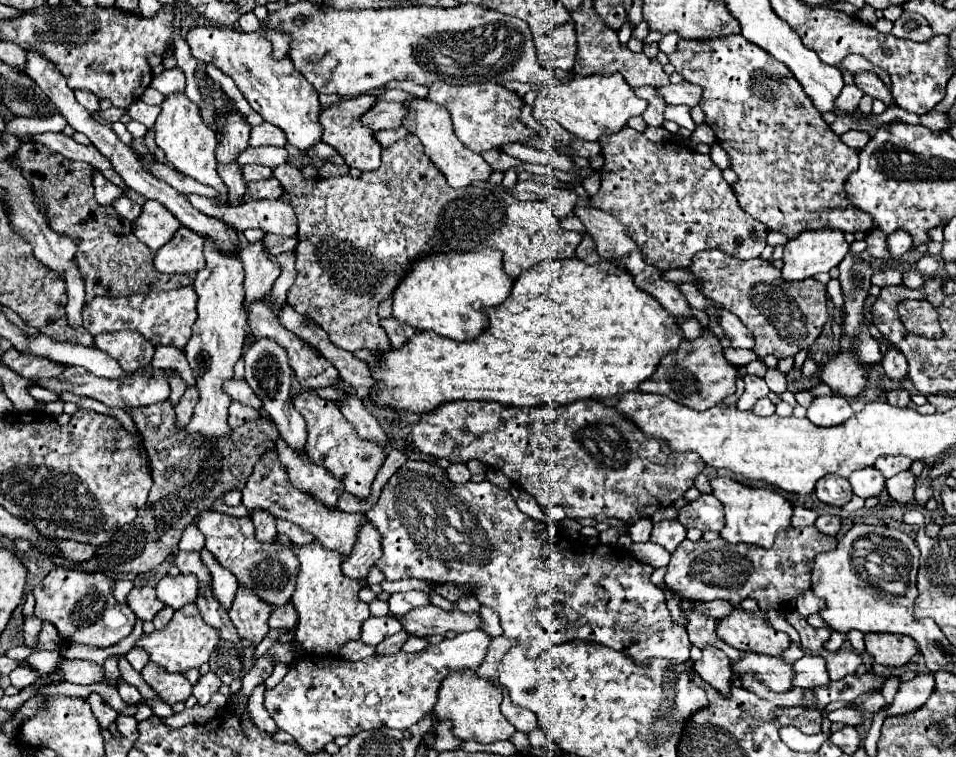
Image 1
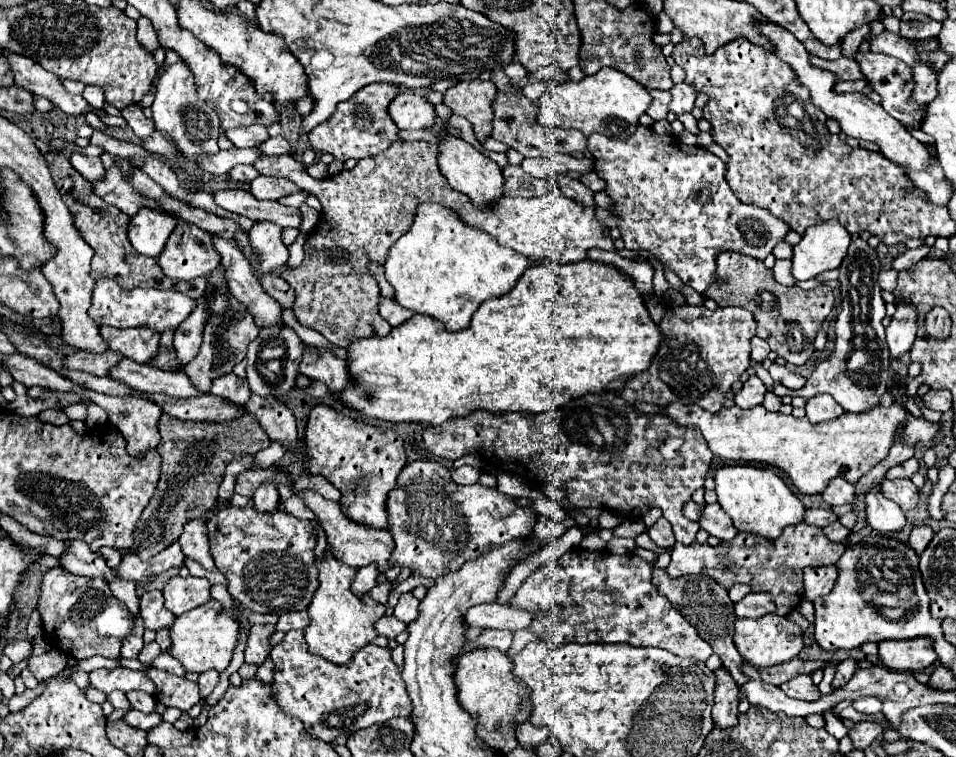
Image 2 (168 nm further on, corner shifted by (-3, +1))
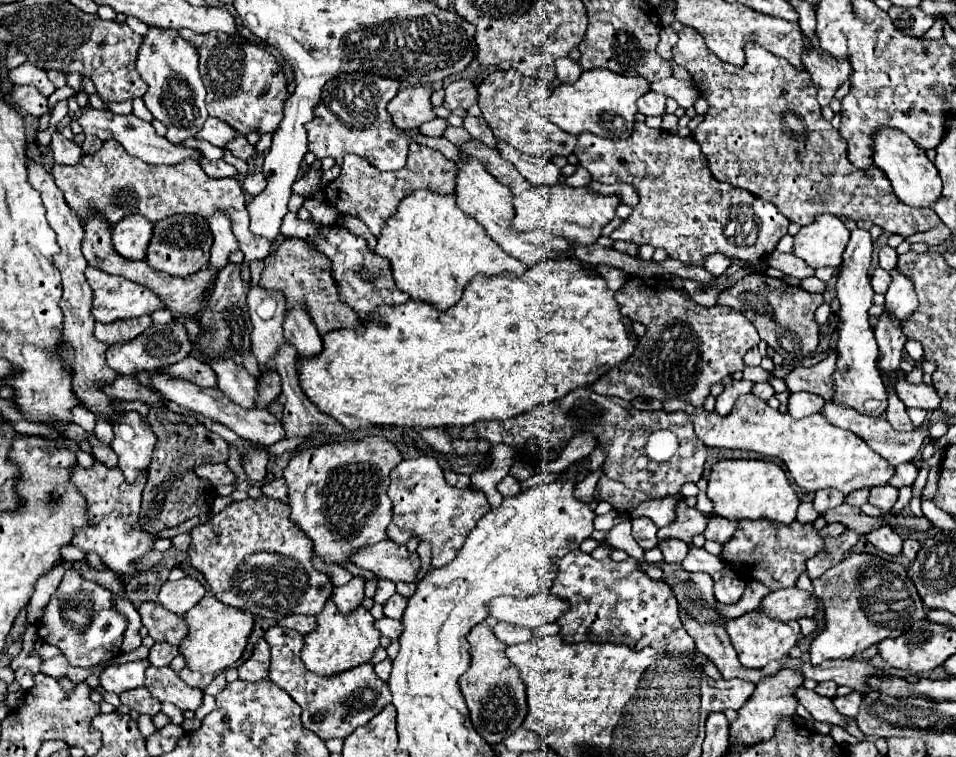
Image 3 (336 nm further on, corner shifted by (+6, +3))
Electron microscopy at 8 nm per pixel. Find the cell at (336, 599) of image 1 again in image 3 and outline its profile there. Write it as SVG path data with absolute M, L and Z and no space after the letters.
M327 600L325 610L317 616L317 622L317 630L305 636L307 644L301 652L301 660L311 672L319 676L335 676L349 668L365 664L373 658L373 652L379 648L381 634L375 628L373 616L363 606L359 606L349 616L341 616L337 608L333 608L333 600Z

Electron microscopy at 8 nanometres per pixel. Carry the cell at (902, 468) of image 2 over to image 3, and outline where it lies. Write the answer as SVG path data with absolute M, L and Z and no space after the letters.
M905 462L901 466L897 466L897 472L893 474L893 478L889 480L889 484L893 488L903 488L903 486L913 486L915 478L917 478L917 468L911 462Z

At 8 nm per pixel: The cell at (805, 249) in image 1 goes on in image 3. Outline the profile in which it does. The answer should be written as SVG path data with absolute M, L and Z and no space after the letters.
M821 214L795 234L795 254L811 268L841 266L841 256L851 232L833 214Z

